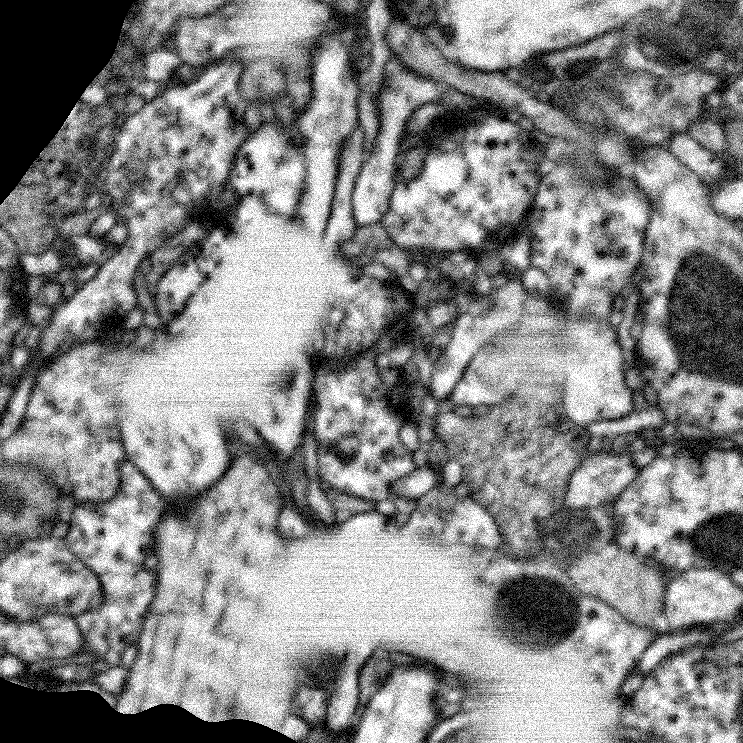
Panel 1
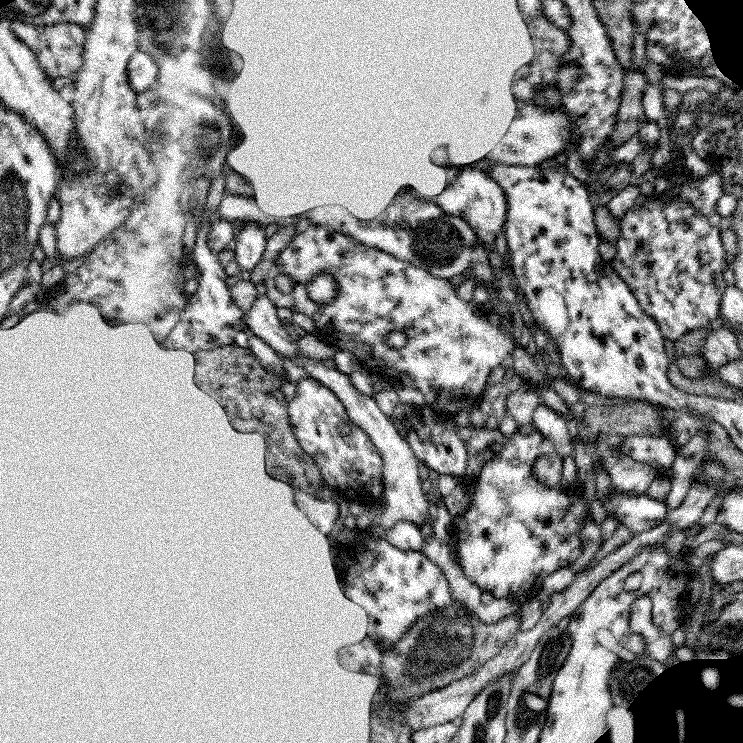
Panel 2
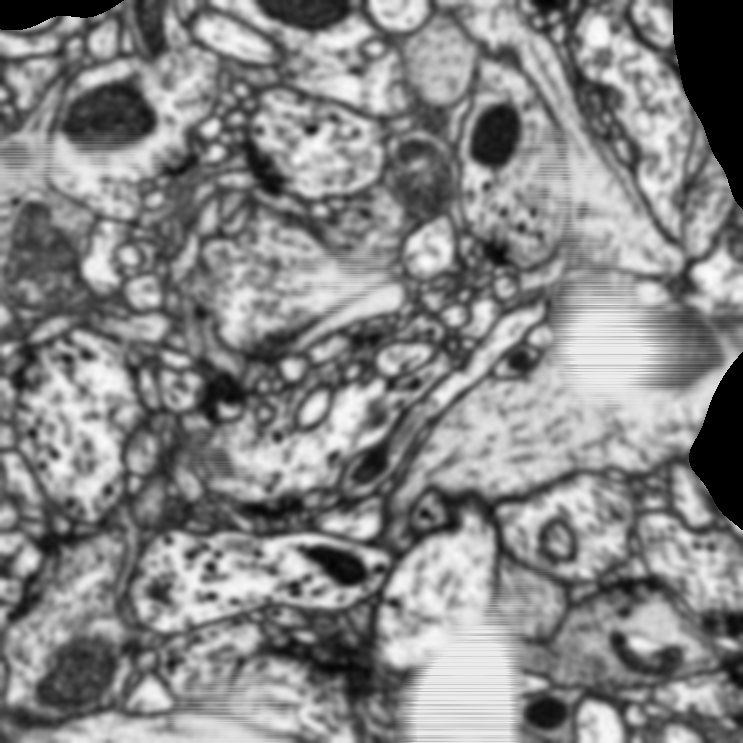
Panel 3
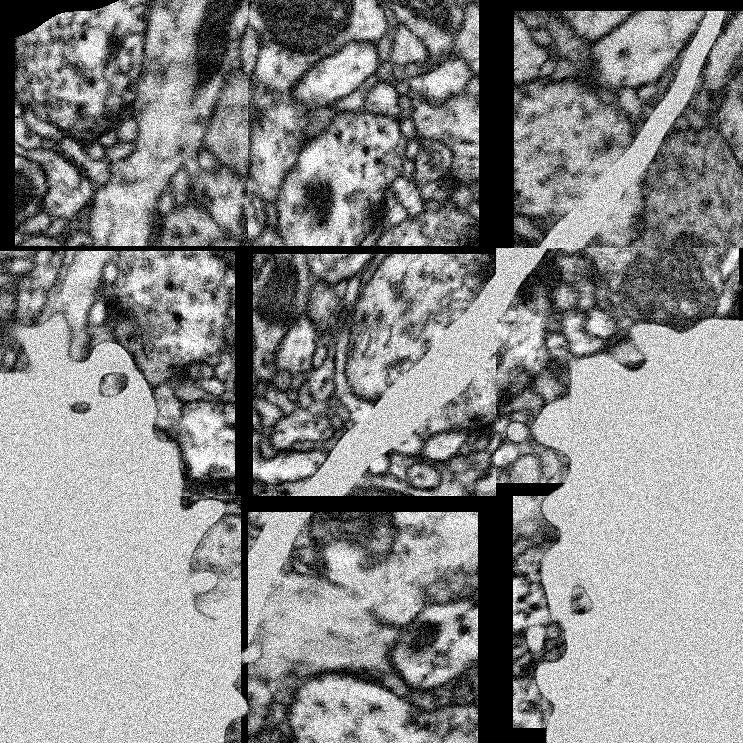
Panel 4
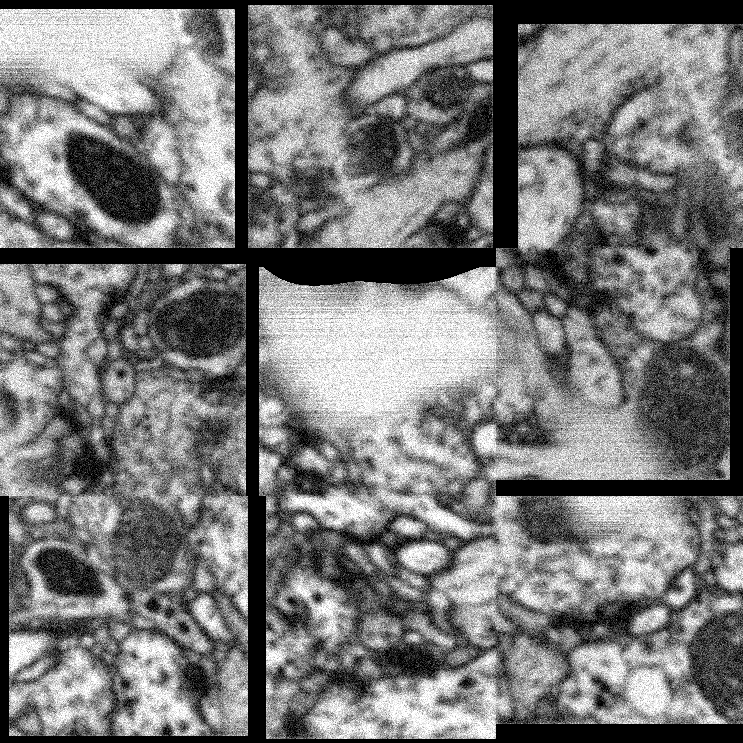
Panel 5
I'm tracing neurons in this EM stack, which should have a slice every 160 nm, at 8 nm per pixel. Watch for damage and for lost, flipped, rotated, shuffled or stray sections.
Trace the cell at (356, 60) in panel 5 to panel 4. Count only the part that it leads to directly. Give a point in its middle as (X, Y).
(163, 410)

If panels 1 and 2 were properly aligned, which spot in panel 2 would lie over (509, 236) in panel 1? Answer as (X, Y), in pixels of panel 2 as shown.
(446, 533)

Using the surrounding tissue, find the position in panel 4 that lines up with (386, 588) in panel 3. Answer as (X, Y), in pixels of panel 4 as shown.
(382, 695)

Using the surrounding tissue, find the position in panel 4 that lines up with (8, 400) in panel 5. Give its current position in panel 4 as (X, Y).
(237, 220)

